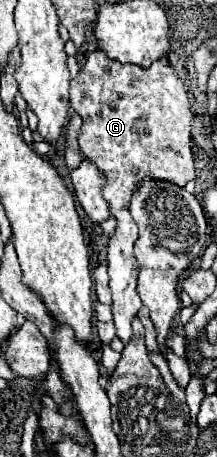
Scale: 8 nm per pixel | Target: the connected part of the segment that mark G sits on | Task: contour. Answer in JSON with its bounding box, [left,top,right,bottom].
[71,52,195,344]

